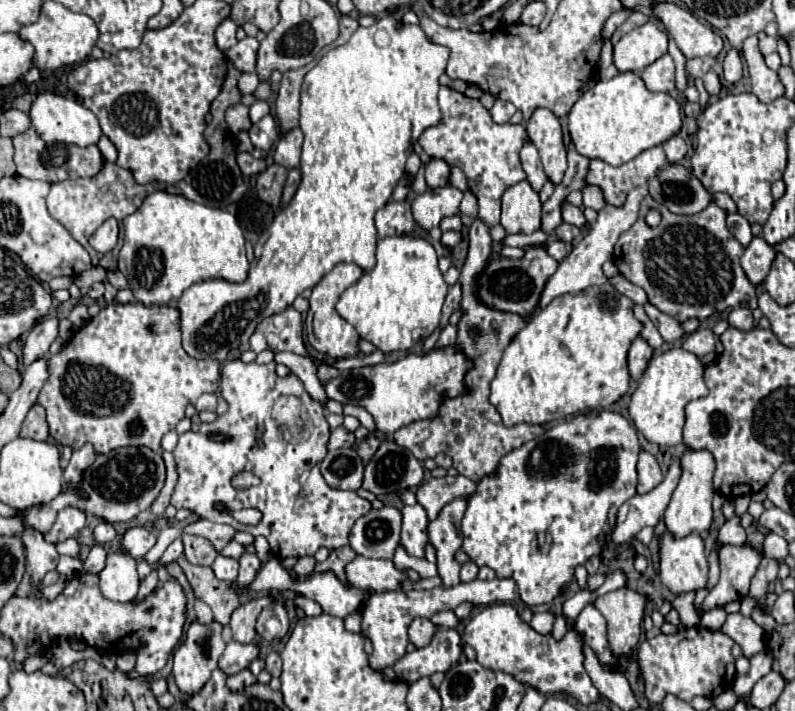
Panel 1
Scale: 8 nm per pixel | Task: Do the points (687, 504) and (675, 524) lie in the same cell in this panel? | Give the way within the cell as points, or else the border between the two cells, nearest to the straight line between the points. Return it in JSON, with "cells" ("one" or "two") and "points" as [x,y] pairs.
{"cells":"one","points":[[683,515]]}

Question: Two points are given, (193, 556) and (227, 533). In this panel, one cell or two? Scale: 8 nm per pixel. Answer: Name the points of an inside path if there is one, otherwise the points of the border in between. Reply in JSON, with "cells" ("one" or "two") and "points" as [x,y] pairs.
{"cells":"two","points":[[183,534],[199,535],[203,538],[208,539],[208,541],[210,541],[210,543],[214,545],[215,550],[219,554]]}

